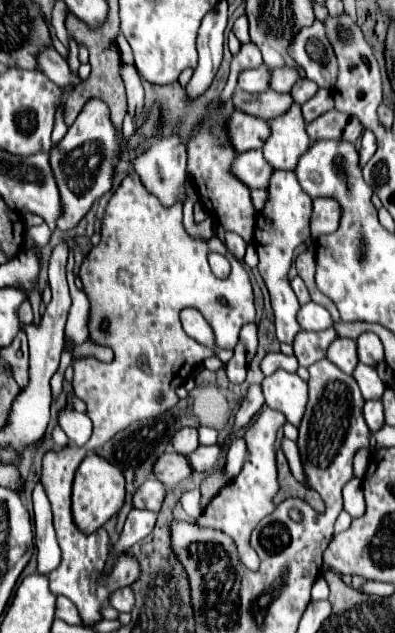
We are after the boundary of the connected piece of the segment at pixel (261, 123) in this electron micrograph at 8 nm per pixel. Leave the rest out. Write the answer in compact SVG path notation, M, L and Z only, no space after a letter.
M236 109L236 113L232 115L232 125L228 125L228 129L232 133L232 145L236 145L238 153L260 149L272 133L268 121L248 115L240 109Z

